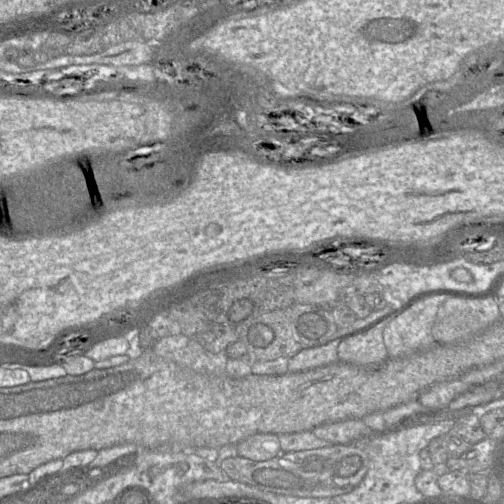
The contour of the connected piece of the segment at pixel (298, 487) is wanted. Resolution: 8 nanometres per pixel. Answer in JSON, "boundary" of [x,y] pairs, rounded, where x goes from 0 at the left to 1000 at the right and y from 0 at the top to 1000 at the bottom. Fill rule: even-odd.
{"boundary":[[[619,853],[552,861],[558,895],[528,915],[502,915],[478,905],[456,905],[437,927],[456,952],[494,960],[522,974],[589,986],[663,986],[696,976],[718,954],[732,931],[732,909],[708,881],[659,881],[631,869]]]}

